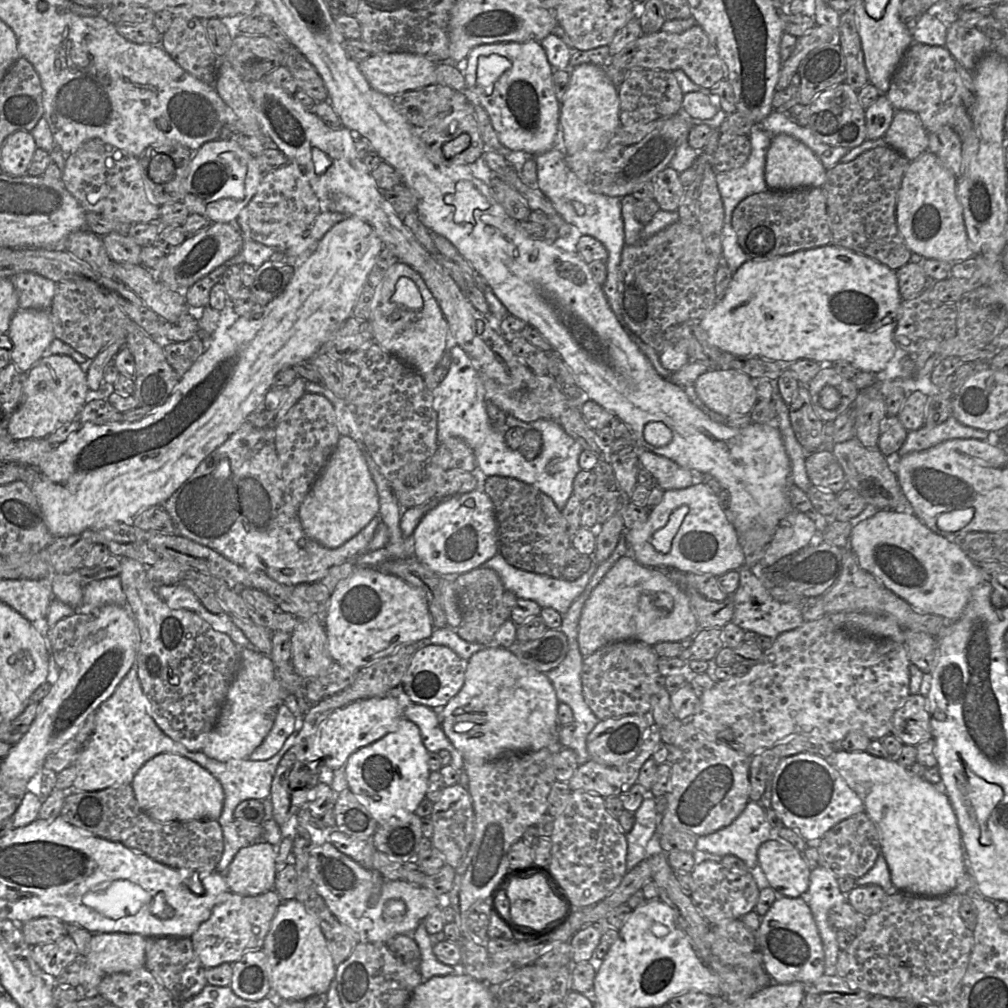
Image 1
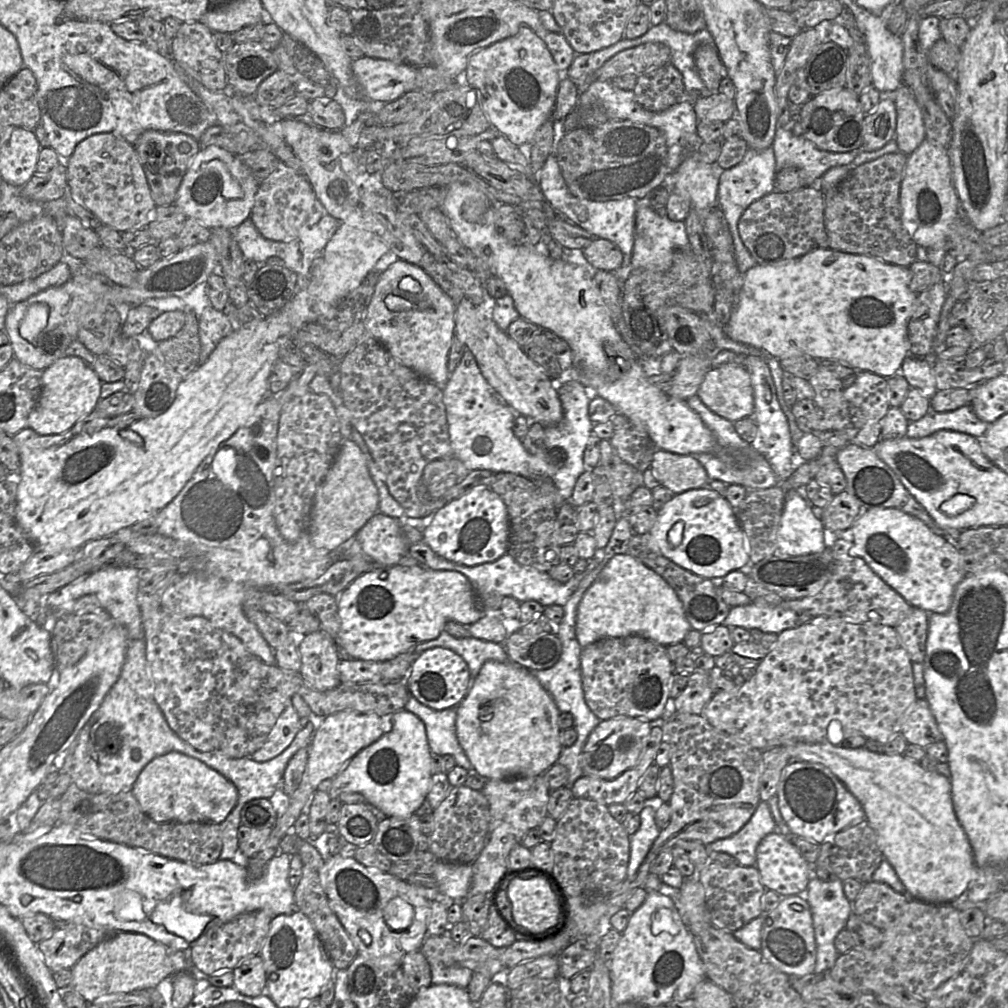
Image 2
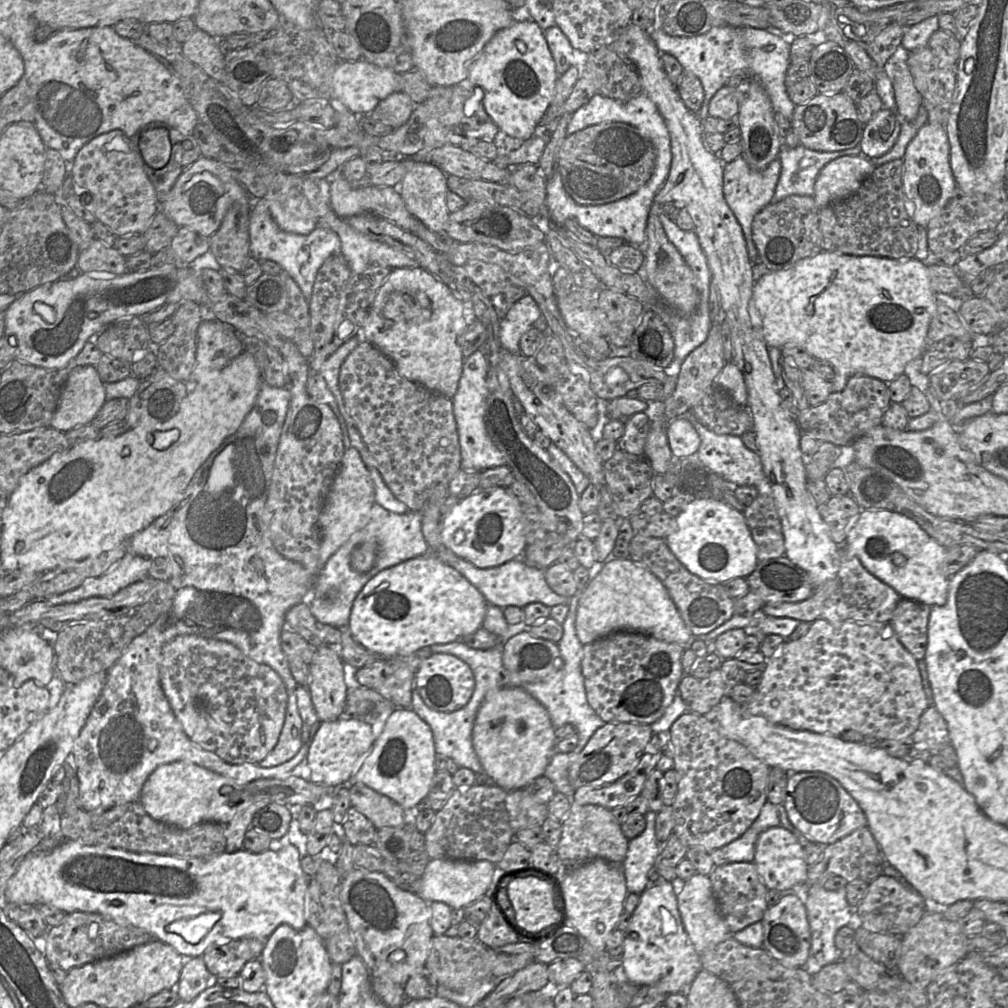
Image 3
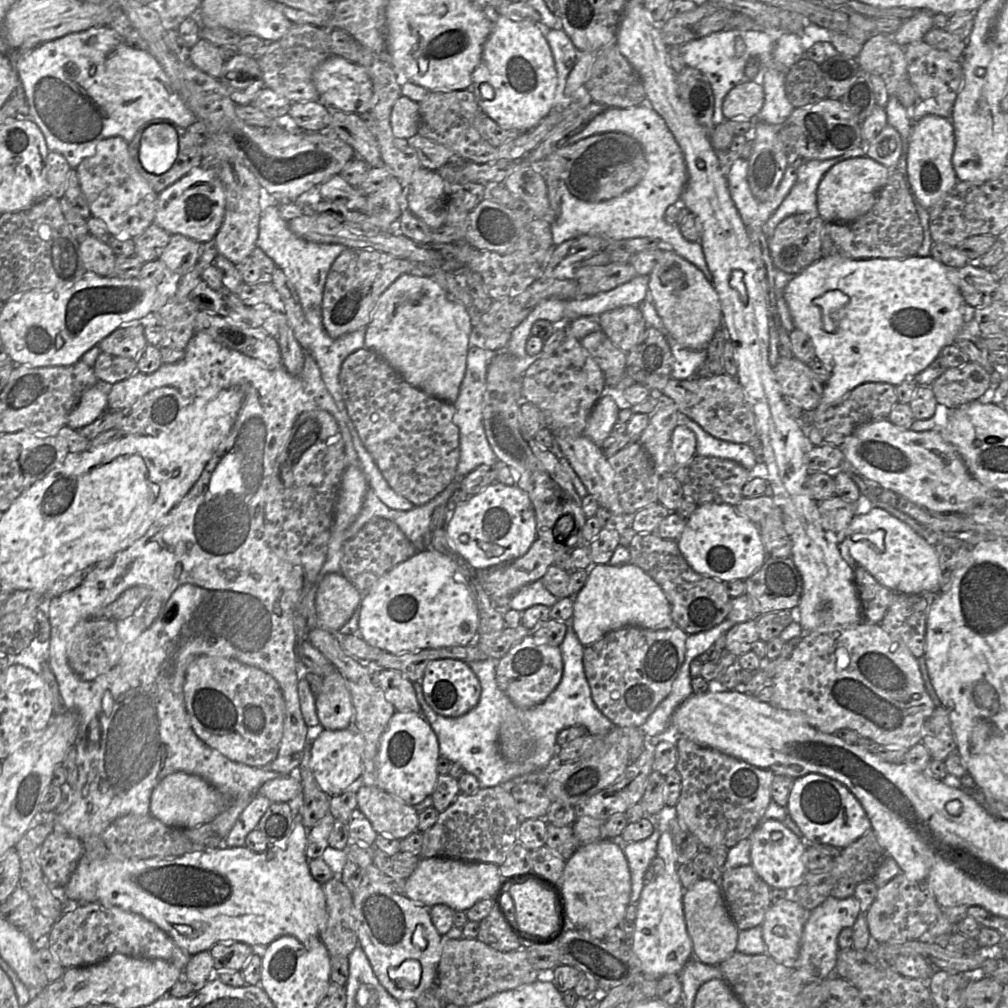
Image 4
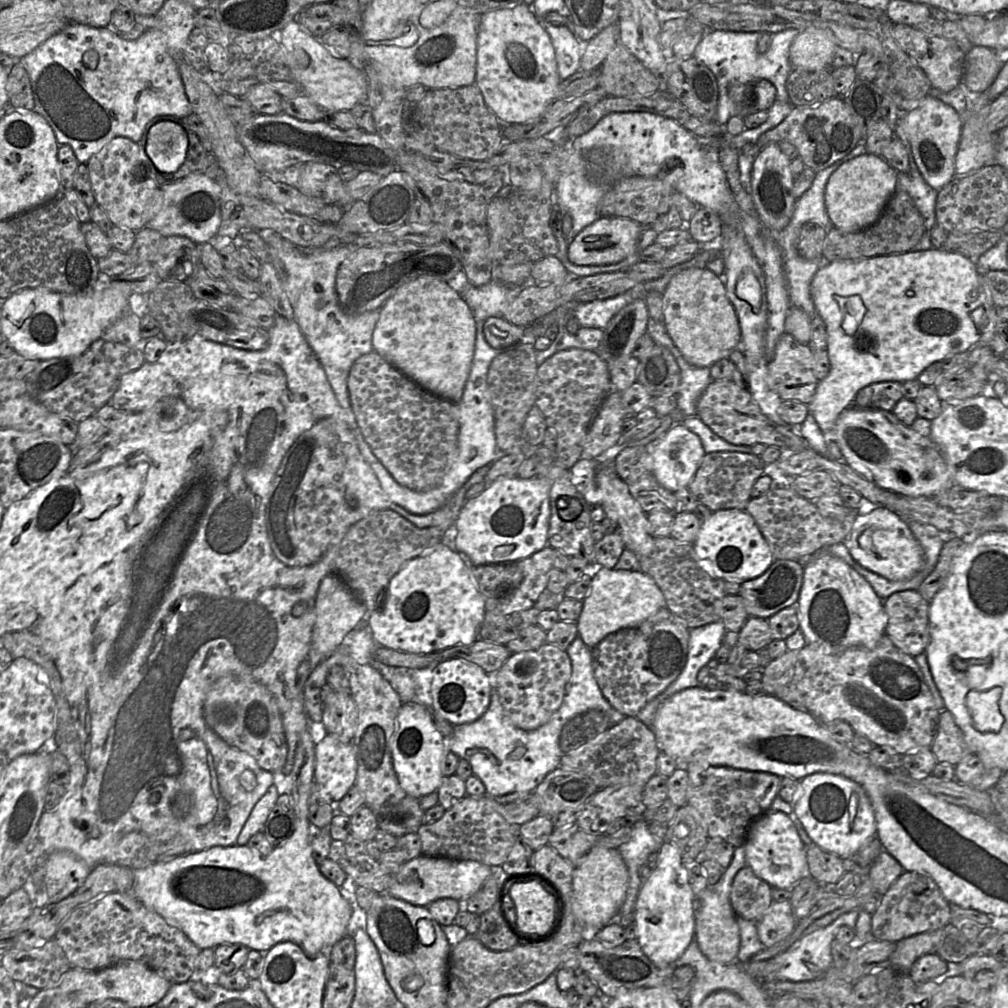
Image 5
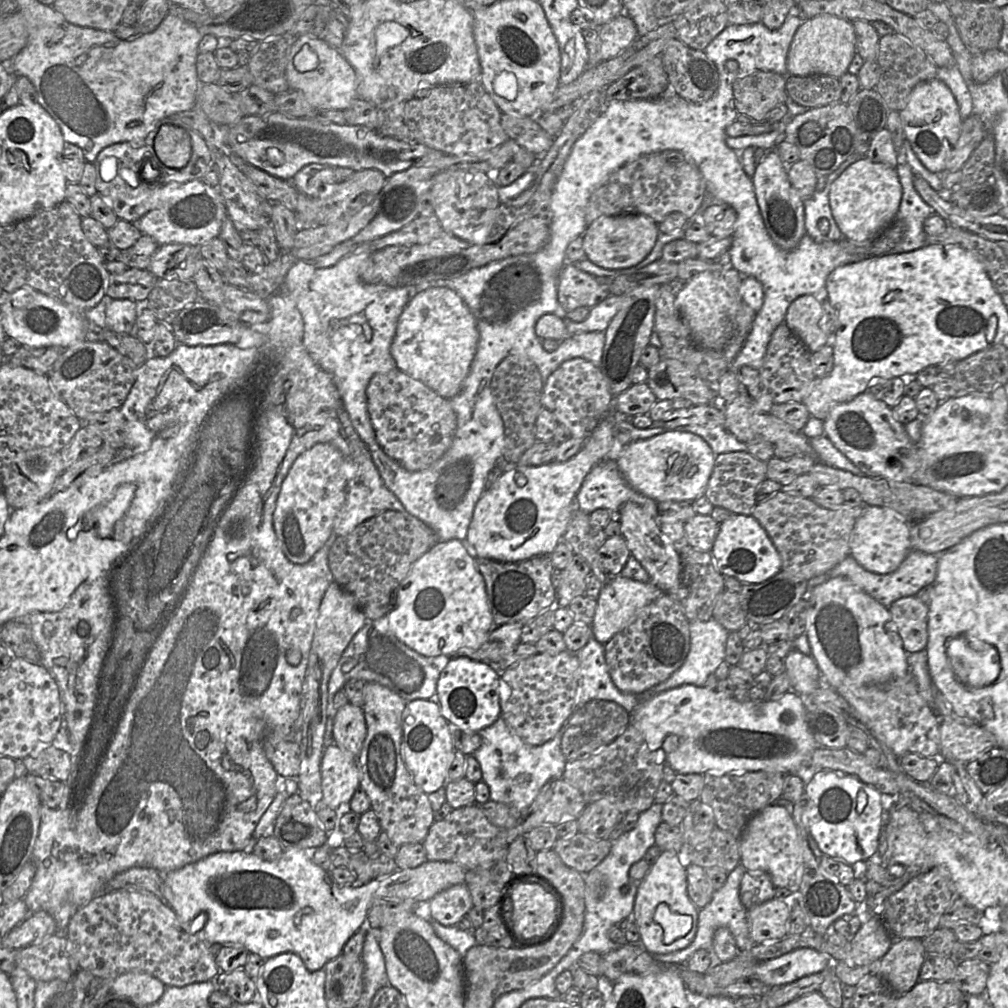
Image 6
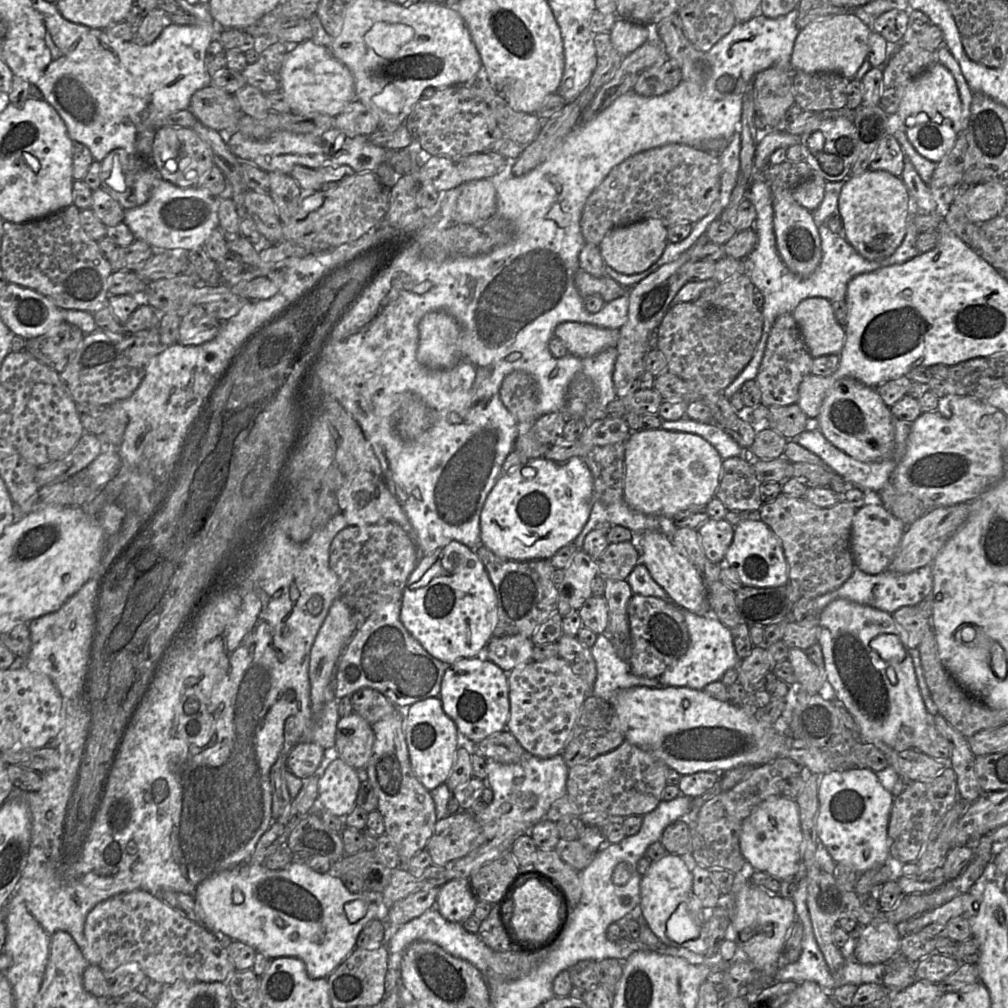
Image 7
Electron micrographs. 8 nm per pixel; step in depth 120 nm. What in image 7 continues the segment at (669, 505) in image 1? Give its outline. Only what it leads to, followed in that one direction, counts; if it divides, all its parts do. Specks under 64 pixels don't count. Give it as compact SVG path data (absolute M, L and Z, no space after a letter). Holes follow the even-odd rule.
M744 520L734 527L734 536L724 564L734 568L743 586L777 587L789 582L789 566L781 540L772 529L759 520Z

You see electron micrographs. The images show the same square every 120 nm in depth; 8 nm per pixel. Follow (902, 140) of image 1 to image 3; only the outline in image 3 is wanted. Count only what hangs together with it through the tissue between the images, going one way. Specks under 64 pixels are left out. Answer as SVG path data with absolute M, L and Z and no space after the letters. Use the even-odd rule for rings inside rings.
M898 47L883 68L894 86L896 113L904 121L915 119L922 105L922 96L914 84L907 59L908 52L904 49L899 50Z

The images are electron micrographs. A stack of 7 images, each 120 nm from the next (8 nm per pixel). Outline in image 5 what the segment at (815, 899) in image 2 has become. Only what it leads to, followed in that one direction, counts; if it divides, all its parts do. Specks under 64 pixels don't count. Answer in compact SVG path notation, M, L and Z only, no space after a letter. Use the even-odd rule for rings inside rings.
M852 910L840 915L830 925L816 930L794 943L783 954L783 965L777 972L776 979L792 982L804 982L821 977L832 965L831 944L841 926L854 929L857 923L860 910Z

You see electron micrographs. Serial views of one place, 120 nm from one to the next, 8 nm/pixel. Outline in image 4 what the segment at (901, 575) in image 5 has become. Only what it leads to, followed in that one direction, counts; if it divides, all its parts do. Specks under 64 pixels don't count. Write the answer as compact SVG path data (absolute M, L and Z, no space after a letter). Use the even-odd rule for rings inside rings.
M877 507L855 515L843 542L858 565L895 593L928 596L940 593L940 568L935 547L886 510Z

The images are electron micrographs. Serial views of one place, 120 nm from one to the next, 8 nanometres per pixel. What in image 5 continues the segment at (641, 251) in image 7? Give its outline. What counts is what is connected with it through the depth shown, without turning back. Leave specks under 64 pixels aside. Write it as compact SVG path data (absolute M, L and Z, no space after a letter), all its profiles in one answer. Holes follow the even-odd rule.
M601 216L582 229L568 246L568 258L576 265L608 265L618 263L637 251L644 227L628 218Z

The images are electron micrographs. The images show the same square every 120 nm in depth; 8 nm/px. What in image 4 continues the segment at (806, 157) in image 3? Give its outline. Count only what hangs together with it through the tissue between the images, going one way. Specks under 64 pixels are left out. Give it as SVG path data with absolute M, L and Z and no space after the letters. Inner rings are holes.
M862 139L860 145L844 155L827 160L805 160L797 168L797 180L781 205L770 216L763 231L769 239L776 227L788 216L818 212L817 189L826 172L835 164L867 153L869 142Z

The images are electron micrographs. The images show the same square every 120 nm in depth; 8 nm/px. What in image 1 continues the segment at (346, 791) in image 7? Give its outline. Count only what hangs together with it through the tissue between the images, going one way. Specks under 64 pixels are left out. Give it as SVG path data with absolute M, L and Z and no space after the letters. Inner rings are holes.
M401 686L391 689L384 697L357 700L335 710L319 726L318 742L322 764L332 770L344 768L348 758L358 749L366 747L397 729L405 707L410 704Z

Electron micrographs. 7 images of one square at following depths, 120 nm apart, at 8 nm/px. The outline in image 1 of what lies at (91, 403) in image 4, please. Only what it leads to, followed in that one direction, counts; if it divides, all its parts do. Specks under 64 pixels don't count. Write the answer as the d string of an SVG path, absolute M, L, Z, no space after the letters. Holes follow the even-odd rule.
M45 354L29 371L22 400L12 414L7 432L12 439L46 438L59 427L78 418L78 414L89 400L86 372L70 356Z

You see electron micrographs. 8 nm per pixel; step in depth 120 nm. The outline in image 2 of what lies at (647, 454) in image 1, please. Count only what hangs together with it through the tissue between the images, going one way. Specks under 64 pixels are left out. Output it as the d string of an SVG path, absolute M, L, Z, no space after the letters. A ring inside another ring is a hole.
M657 449L650 469L660 485L673 494L707 487L709 477L705 468L693 455L679 455Z

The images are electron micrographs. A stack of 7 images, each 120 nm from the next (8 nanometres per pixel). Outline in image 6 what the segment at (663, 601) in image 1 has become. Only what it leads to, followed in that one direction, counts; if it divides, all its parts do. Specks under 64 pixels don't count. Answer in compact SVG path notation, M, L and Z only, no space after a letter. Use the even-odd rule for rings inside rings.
M621 575L614 576L607 584L603 584L596 600L596 610L591 624L592 637L604 645L663 593L652 582L639 582Z

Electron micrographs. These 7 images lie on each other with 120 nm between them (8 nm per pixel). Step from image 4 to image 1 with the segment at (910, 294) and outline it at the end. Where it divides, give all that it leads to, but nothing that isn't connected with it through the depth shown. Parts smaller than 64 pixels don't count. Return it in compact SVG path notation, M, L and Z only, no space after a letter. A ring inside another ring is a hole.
M831 243L768 260L746 261L733 273L725 295L717 299L713 308L699 320L699 323L706 332L709 343L724 352L742 356L761 356L768 360L784 361L787 363L793 363L799 359L809 359L820 363L821 366L843 360L852 364L857 370L877 374L886 367L897 348L893 340L893 332L897 323L901 301L896 270L890 269L871 257Z

